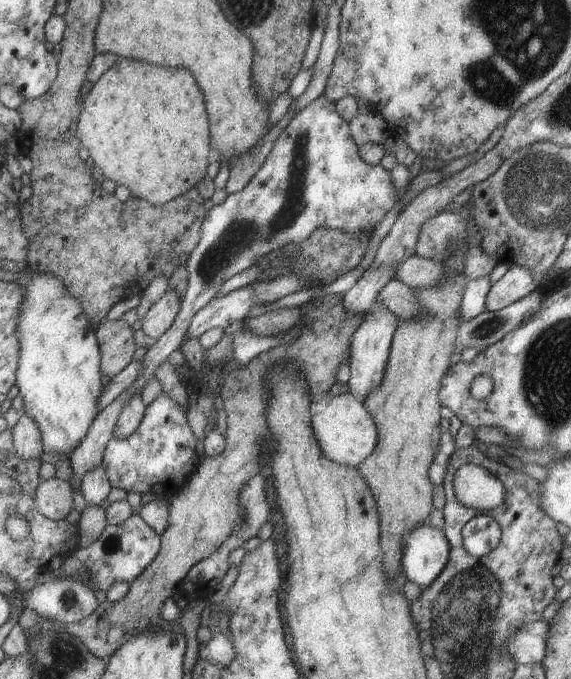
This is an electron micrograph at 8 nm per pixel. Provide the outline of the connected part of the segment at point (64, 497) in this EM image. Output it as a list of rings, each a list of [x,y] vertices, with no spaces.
[[[57,477],[42,480],[35,493],[38,511],[48,519],[62,521],[73,510],[73,488]]]

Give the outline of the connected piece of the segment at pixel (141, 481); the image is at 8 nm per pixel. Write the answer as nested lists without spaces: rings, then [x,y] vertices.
[[[162,393],[152,404],[146,406],[142,423],[133,434],[124,439],[118,436],[110,438],[103,457],[103,468],[109,482],[116,488],[124,489],[128,493],[141,493],[148,499],[157,495],[172,497],[182,490],[198,468],[199,455],[196,452],[196,444],[198,440],[188,425],[187,414],[172,398]]]

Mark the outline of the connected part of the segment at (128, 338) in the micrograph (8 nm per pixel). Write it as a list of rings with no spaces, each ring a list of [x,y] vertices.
[[[104,319],[95,327],[95,334],[101,353],[101,372],[113,378],[133,362],[138,349],[135,331],[122,319]]]

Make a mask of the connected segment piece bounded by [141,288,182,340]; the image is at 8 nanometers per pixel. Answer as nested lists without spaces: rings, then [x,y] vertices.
[[[168,288],[164,296],[160,298],[150,310],[146,312],[144,319],[141,321],[142,331],[150,338],[157,340],[164,335],[170,326],[176,321],[178,312],[180,312],[182,301],[176,294],[176,290]]]

